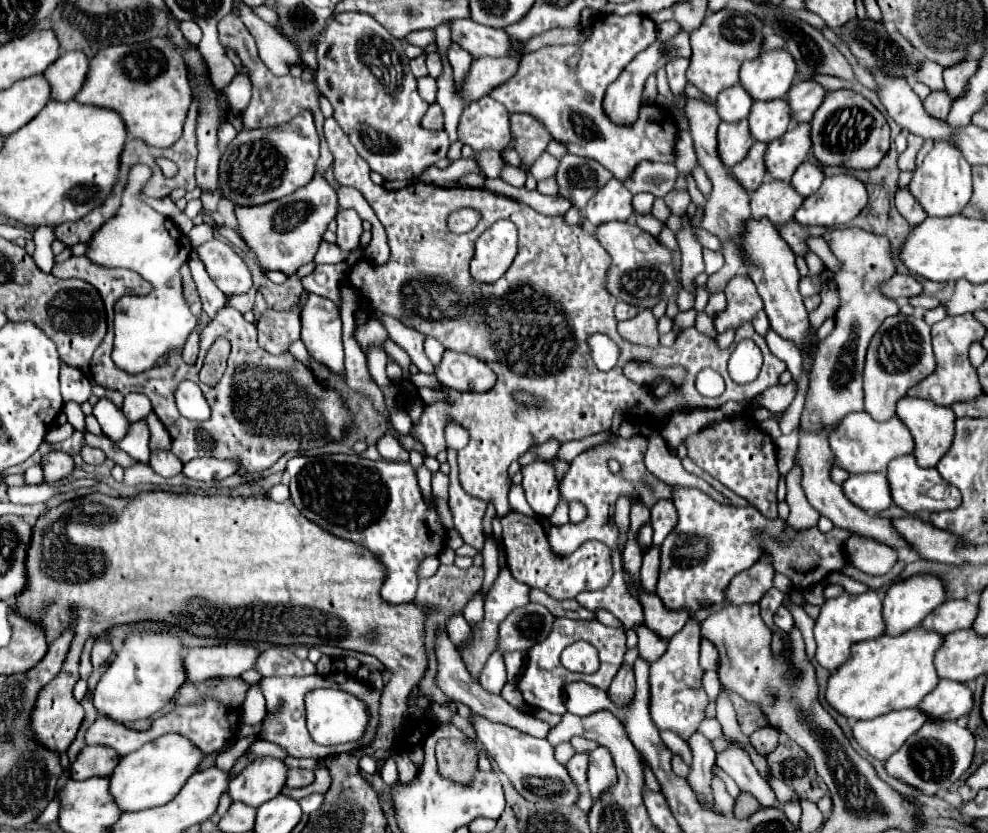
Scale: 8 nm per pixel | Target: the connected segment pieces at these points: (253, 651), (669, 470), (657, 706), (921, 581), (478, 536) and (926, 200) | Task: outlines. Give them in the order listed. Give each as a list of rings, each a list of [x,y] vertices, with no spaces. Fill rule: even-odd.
[[[223,644],[223,646],[209,646],[209,648],[189,648],[183,658],[183,672],[185,672],[185,682],[195,684],[195,682],[205,682],[211,678],[231,678],[231,676],[241,676],[245,670],[251,670],[255,660],[259,656],[259,650],[253,646],[243,646],[243,644]]]
[[[653,432],[649,436],[649,448],[645,452],[645,466],[651,474],[655,474],[659,480],[667,484],[677,484],[677,486],[695,486],[699,490],[705,490],[717,502],[724,505],[731,505],[729,500],[712,488],[705,480],[689,474],[683,466],[681,460],[673,454],[669,454],[667,444],[659,432]]]
[[[689,618],[687,624],[669,640],[667,652],[651,664],[651,718],[657,728],[673,730],[683,740],[687,740],[703,720],[703,710],[709,704],[709,698],[703,688],[703,670],[699,666],[701,650],[701,622]]]
[[[913,576],[907,580],[895,582],[883,600],[883,620],[885,620],[885,634],[897,636],[901,632],[907,632],[911,628],[917,628],[921,620],[935,610],[941,602],[945,602],[945,592],[943,592],[943,582],[935,576]]]
[[[449,448],[447,450],[447,462],[451,466],[449,478],[449,510],[451,510],[454,528],[461,534],[461,538],[473,546],[475,550],[483,550],[485,538],[483,538],[483,528],[481,528],[481,520],[483,520],[488,503],[467,494],[457,478],[457,450]]]
[[[953,138],[941,140],[925,156],[925,162],[915,170],[913,180],[909,182],[913,196],[925,208],[927,216],[953,216],[963,210],[971,198],[971,164],[961,156]]]

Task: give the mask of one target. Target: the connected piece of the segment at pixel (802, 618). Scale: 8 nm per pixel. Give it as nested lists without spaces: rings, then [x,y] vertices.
[[[789,596],[785,598],[785,606],[787,606],[787,608],[789,608],[789,612],[793,614],[793,618],[795,618],[795,626],[801,630],[801,634],[803,634],[803,638],[805,638],[805,644],[807,644],[807,656],[809,656],[809,658],[813,658],[813,654],[815,654],[813,620],[805,614],[805,610],[803,610],[803,608],[799,608],[797,604],[793,604],[793,602],[789,600]]]

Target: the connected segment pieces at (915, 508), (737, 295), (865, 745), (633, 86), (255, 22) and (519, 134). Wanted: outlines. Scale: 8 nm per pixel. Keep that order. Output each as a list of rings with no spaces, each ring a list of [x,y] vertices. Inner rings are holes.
[[[911,454],[907,456],[899,456],[895,460],[889,462],[887,466],[887,482],[889,482],[889,490],[891,490],[891,498],[893,502],[907,510],[907,512],[939,512],[939,510],[953,510],[961,504],[961,492],[957,492],[957,488],[953,488],[953,484],[945,482],[939,472],[935,468],[921,468],[917,466],[915,458]],[[939,490],[943,490],[943,494],[939,494]]]
[[[735,276],[725,288],[727,308],[715,316],[715,330],[723,334],[729,328],[739,328],[751,322],[757,312],[763,310],[763,302],[749,276]]]
[[[909,708],[909,710],[889,712],[873,720],[853,722],[851,730],[853,730],[853,738],[867,754],[885,762],[925,722],[927,716],[921,710]]]
[[[683,30],[667,44],[655,42],[651,44],[645,52],[641,52],[637,58],[633,58],[627,68],[621,72],[621,76],[607,88],[605,92],[605,100],[603,100],[603,110],[609,116],[609,120],[613,120],[615,124],[633,124],[633,120],[637,120],[639,116],[639,108],[641,108],[641,90],[643,84],[647,80],[649,74],[655,74],[659,68],[663,68],[671,58],[675,56],[691,56],[691,46],[689,46],[689,34],[685,34]]]
[[[243,2],[237,6],[237,16],[243,20],[247,30],[257,42],[261,60],[275,72],[275,74],[289,74],[291,66],[305,68],[295,46],[287,42],[275,28],[271,28],[265,20],[261,20],[251,8]]]
[[[513,114],[511,116],[511,136],[515,140],[515,150],[521,158],[521,170],[529,172],[533,166],[533,160],[541,156],[541,152],[547,148],[551,136],[547,130],[529,114]]]

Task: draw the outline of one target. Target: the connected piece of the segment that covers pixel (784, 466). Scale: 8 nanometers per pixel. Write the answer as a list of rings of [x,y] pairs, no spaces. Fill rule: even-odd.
[[[793,431],[786,439],[775,440],[775,445],[779,473],[781,476],[786,476],[789,470],[794,466],[794,460],[799,445],[798,431]]]

